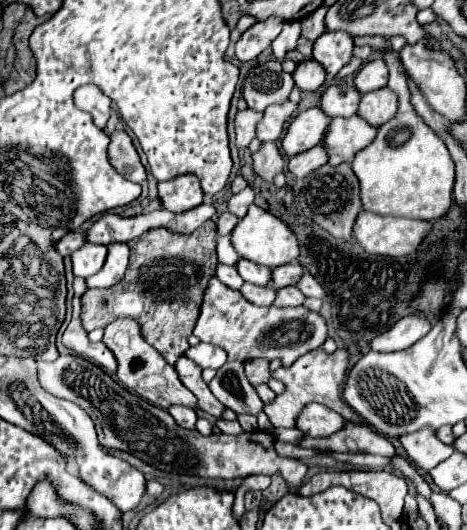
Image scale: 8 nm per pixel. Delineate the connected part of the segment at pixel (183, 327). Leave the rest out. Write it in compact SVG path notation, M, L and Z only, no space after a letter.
M206 221L200 229L196 229L190 235L178 235L172 233L168 229L148 229L144 235L132 239L128 243L130 247L130 263L126 269L126 275L120 283L116 283L114 287L108 289L98 289L96 293L84 293L82 295L82 323L86 331L94 331L98 327L106 327L112 321L120 319L120 317L132 317L140 323L142 327L142 335L144 339L172 365L174 359L178 359L180 355L184 355L184 351L188 349L188 337L194 329L194 323L198 319L200 313L200 305L202 305L202 293L208 285L208 279L214 275L216 269L216 223L214 221Z

